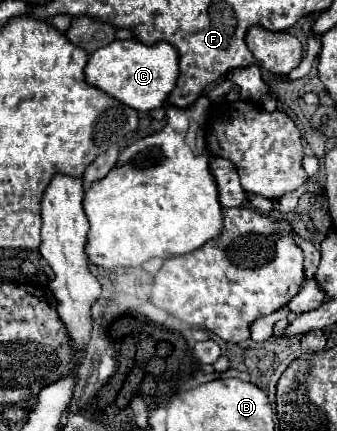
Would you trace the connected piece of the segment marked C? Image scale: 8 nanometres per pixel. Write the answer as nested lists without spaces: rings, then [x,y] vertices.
[[[133,39],[113,41],[89,55],[85,65],[85,81],[135,111],[159,109],[179,77],[177,57],[177,51],[169,43],[155,43],[147,47]]]

